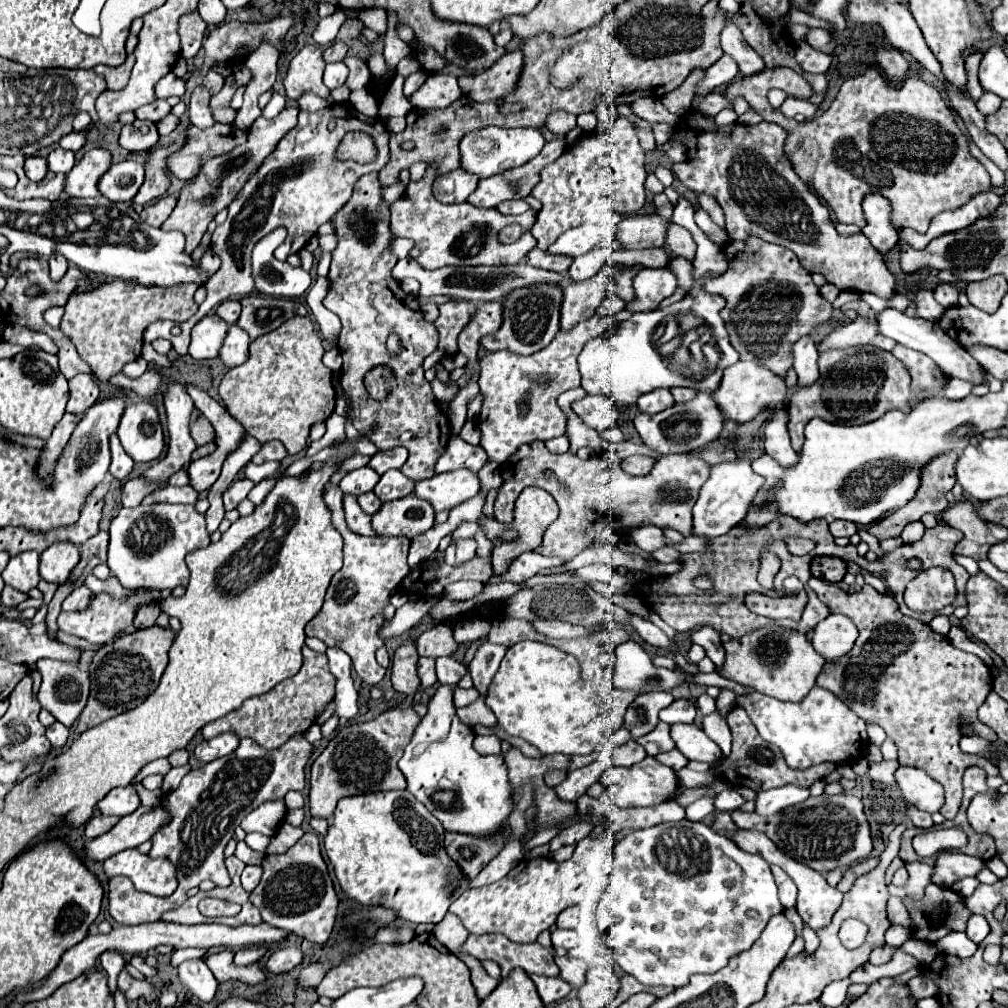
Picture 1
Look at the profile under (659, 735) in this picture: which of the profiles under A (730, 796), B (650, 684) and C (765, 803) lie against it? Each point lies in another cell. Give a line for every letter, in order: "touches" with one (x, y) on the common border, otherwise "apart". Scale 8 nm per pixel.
A: apart
B: apart
C: apart

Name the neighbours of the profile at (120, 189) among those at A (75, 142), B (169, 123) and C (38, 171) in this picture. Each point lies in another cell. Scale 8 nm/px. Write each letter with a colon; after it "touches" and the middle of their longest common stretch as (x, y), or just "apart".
A: apart
B: apart
C: apart

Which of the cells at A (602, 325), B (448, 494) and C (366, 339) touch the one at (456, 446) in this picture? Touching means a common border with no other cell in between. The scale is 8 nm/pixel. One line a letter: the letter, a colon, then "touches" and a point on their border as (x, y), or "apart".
A: touches (485, 451)
B: touches (457, 470)
C: touches (441, 454)

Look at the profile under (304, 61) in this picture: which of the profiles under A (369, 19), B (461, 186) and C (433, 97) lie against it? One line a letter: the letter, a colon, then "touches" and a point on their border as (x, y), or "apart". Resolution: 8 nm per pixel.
A: apart
B: apart
C: apart

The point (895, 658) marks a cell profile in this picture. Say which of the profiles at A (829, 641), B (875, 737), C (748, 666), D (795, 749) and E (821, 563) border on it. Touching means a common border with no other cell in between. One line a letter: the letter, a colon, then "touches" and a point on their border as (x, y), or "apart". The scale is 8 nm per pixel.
A: touches (856, 637)
B: touches (879, 726)
C: touches (818, 673)
D: touches (842, 702)
E: touches (826, 580)

